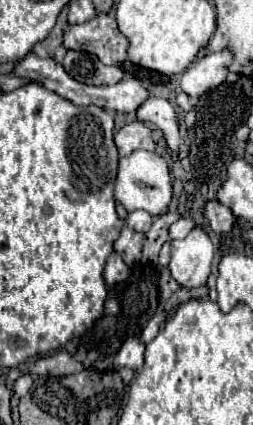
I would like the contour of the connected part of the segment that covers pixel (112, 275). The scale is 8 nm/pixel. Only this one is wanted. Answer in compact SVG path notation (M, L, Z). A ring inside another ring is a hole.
M111 252L111 256L107 258L107 266L105 266L105 282L111 286L111 284L125 280L127 276L129 276L127 264L121 260L117 252Z

